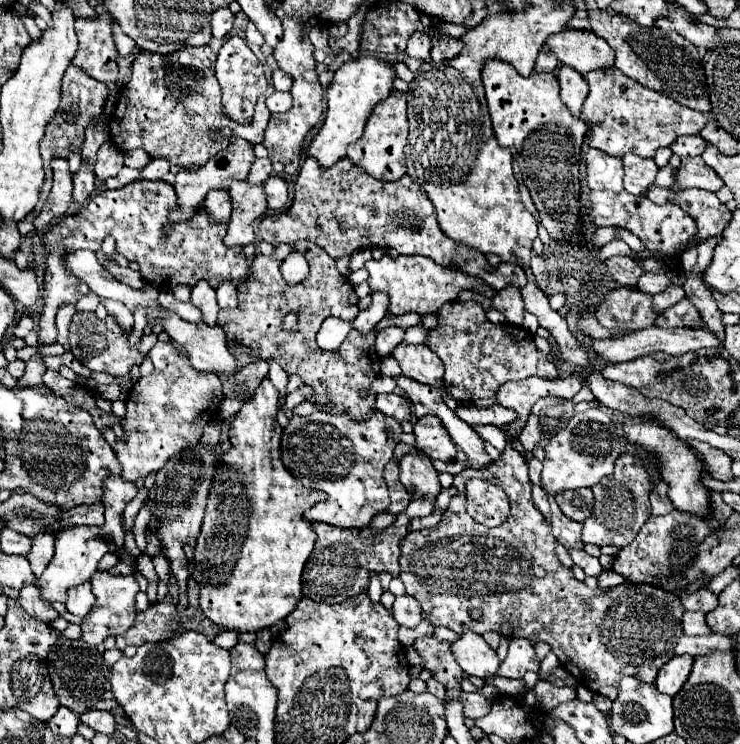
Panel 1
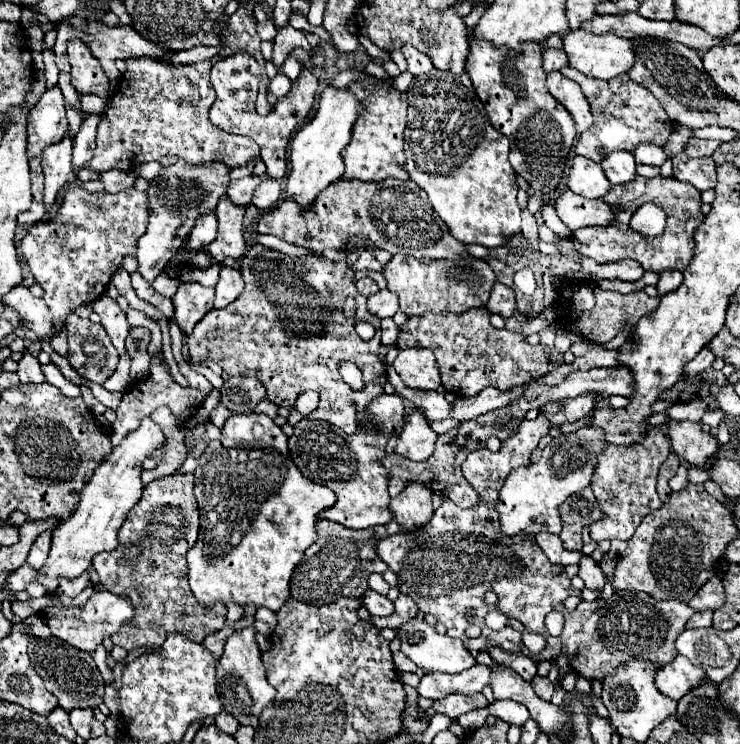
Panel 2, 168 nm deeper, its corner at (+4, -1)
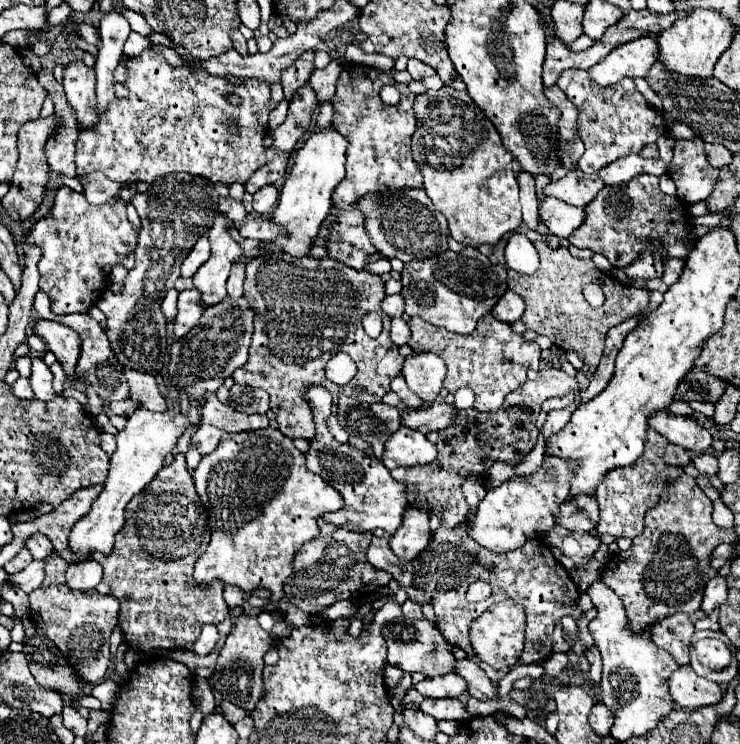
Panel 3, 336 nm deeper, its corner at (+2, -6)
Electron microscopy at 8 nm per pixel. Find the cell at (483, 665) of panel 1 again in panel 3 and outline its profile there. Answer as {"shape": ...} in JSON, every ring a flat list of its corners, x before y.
{"shape":[[407,617,389,621,383,625,381,635,387,643,387,665,399,667,401,671,407,673,423,673,427,677,435,677,435,675,445,675,451,673,451,665,455,665,455,657,451,653,451,643,445,641,439,635,439,629,435,627,435,623,421,619,421,621,411,621]]}

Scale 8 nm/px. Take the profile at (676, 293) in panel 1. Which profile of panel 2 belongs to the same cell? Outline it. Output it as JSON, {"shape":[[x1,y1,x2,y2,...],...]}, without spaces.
{"shape":[[663,272,659,282,657,282,657,292,659,296,665,296,669,292,675,292,683,282,683,274,681,272]]}

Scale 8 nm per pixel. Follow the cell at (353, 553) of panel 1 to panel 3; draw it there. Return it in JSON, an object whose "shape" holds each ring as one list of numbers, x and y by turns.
{"shape":[[321,517,317,519,321,533,305,543,293,559,293,573,285,579,283,589,295,607,307,611,307,613,317,613,325,607,331,607,333,603,341,599,359,599,373,595,379,587,389,585,391,575,387,571,377,571,369,561,365,559,367,555,367,545,371,541,371,533,357,533,349,531,347,527,337,527]]}

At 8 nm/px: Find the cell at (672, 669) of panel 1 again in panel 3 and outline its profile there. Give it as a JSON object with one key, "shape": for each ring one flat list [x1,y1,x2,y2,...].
{"shape":[[689,665,679,667,671,675,669,685,673,701,687,711,695,711,705,705,715,705,723,699,723,689,717,683,707,681,697,673,693,673]]}

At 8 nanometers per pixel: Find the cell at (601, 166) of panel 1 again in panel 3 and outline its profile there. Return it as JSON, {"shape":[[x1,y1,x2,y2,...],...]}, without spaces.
{"shape":[[569,171,563,179,551,181,543,193,545,197,555,197,559,201,565,201,575,207,585,207,595,199,595,195,603,189,603,181,599,181,599,175,585,175,583,179,577,177,577,171]]}

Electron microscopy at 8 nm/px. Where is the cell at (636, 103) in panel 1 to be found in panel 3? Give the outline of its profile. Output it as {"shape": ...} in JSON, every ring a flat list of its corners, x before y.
{"shape":[[567,69,559,77,557,85,579,111,577,127,579,137,585,143,585,153,579,159,579,169,587,175,597,173,603,165,615,159,627,157,631,153,641,153,645,145,655,143,667,131,663,113,659,113,645,101,645,97,637,91,633,79,623,79,615,85,601,87,589,77,587,71]]}

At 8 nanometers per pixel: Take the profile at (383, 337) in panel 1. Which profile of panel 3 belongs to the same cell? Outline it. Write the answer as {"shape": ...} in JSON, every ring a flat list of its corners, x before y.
{"shape":[[393,317,391,321,391,339,395,345,405,345,411,337,411,331,409,331,409,325,401,319,401,317]]}

